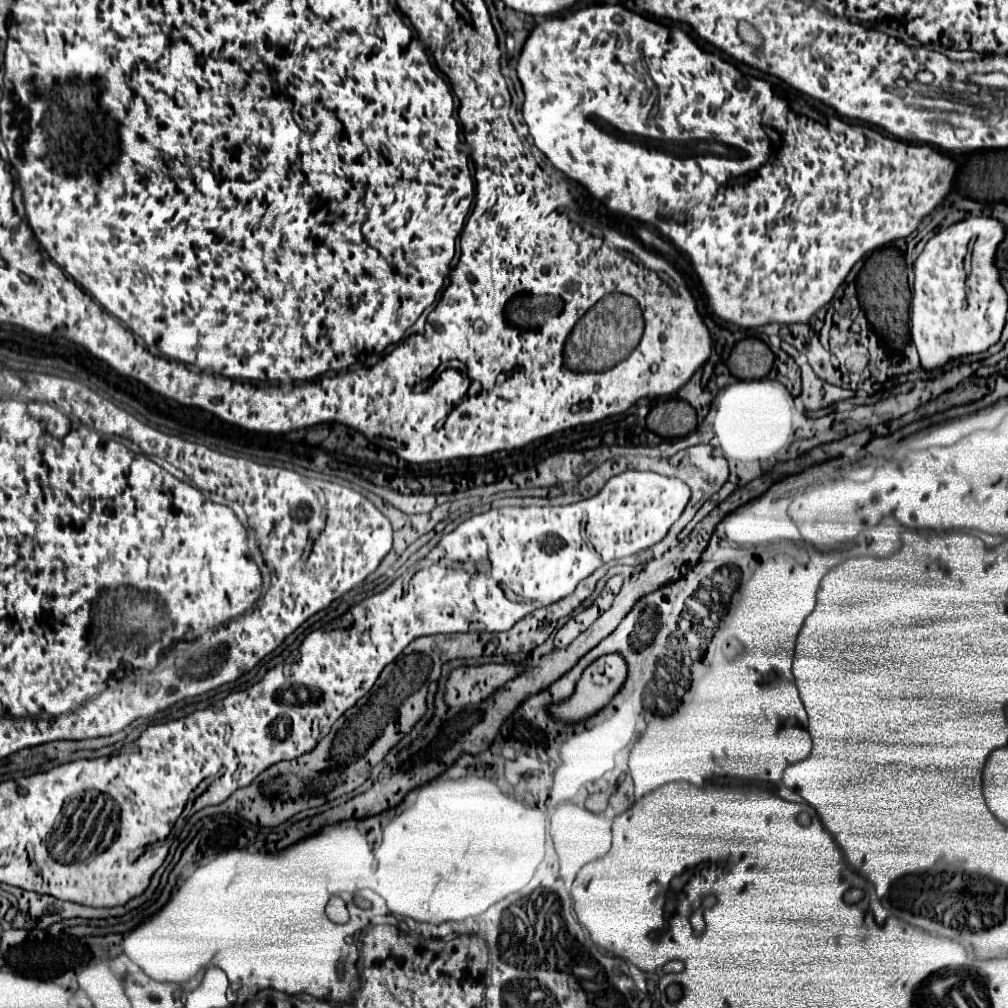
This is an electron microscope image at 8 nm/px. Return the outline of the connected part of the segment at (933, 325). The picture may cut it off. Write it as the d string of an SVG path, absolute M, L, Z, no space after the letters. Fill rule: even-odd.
M967 218L961 220L941 234L928 241L921 252L913 272L915 272L915 290L913 290L913 310L911 310L911 340L917 346L921 368L931 372L943 368L949 360L957 360L969 354L979 354L999 342L1005 318L1007 318L1007 294L999 284L999 268L993 264L993 254L1005 236L1005 226L993 218ZM975 238L973 256L971 256L971 272L965 270L965 256L969 250L969 242Z

